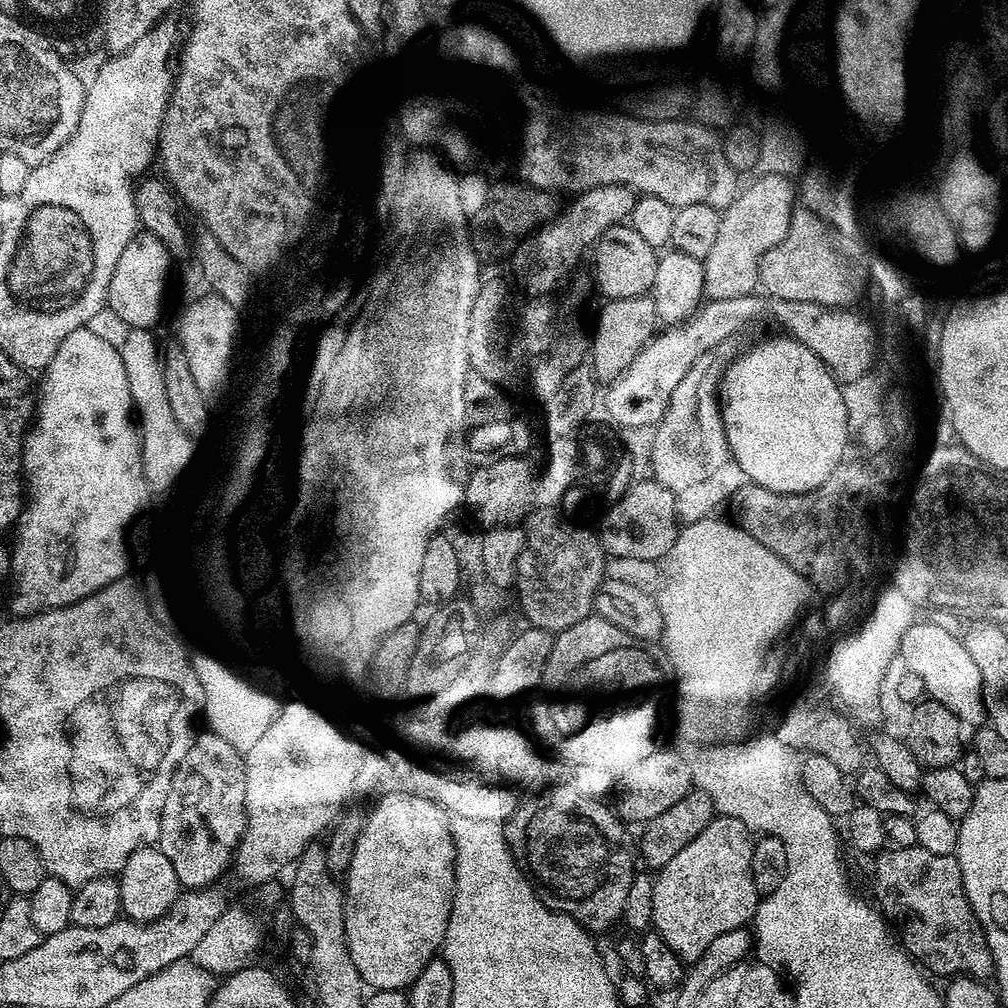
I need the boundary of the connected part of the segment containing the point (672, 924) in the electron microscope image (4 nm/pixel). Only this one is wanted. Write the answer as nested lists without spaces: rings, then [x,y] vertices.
[[[717,815],[690,846],[659,869],[652,882],[652,928],[681,960],[699,961],[718,934],[745,927],[755,917],[758,895],[752,877],[753,845],[753,833],[742,821]]]

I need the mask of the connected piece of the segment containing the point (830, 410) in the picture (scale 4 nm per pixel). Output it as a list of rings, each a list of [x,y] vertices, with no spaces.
[[[793,338],[766,344],[740,357],[727,367],[722,381],[722,415],[732,458],[736,459],[751,483],[771,492],[809,492],[845,459],[844,447],[850,443],[842,384],[813,350]]]

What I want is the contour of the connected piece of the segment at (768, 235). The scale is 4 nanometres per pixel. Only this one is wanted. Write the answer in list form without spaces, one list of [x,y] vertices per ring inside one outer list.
[[[759,175],[758,180],[746,185],[739,191],[736,198],[726,209],[723,209],[718,226],[717,240],[713,249],[704,261],[704,291],[711,300],[740,298],[751,295],[759,285],[760,264],[766,250],[774,250],[786,238],[786,230],[790,230],[792,213],[797,207],[797,189],[792,189],[792,184],[787,175]]]

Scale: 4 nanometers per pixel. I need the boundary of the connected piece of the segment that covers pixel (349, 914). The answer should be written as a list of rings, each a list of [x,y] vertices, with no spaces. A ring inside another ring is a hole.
[[[389,791],[385,795],[379,797],[376,810],[367,815],[364,828],[361,830],[357,845],[354,847],[353,861],[346,873],[346,895],[344,898],[344,925],[346,926],[346,938],[348,939],[348,949],[350,950],[350,958],[354,962],[354,966],[358,970],[358,974],[364,980],[365,985],[369,989],[382,991],[394,991],[396,989],[407,989],[413,984],[424,968],[430,963],[434,957],[441,951],[444,935],[446,934],[446,926],[450,918],[450,910],[452,909],[452,888],[456,885],[455,875],[455,849],[452,843],[452,832],[449,828],[449,817],[445,811],[432,801],[426,798],[416,796],[408,796],[406,793],[398,793]]]

